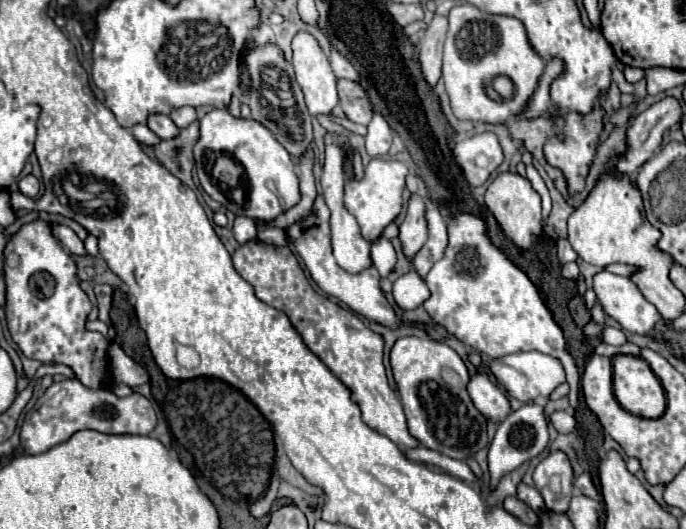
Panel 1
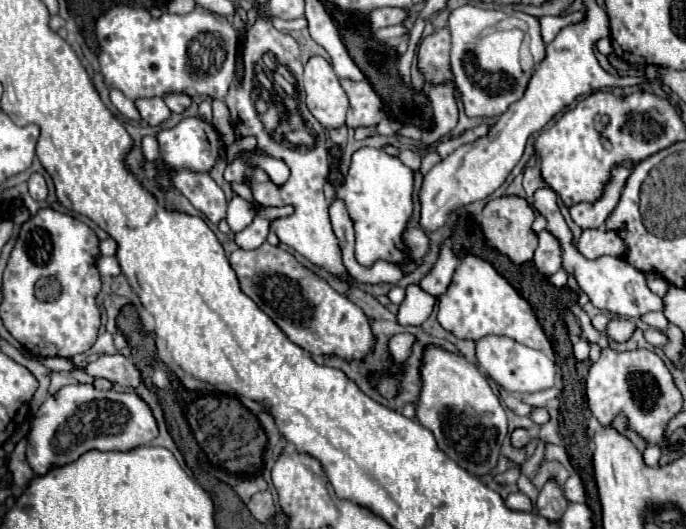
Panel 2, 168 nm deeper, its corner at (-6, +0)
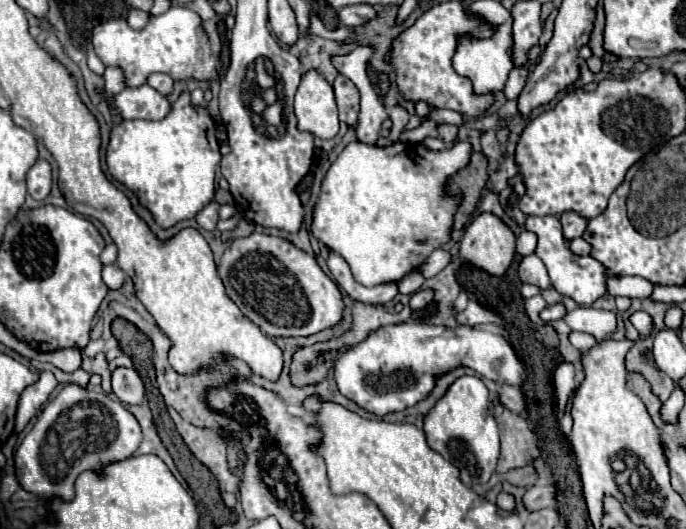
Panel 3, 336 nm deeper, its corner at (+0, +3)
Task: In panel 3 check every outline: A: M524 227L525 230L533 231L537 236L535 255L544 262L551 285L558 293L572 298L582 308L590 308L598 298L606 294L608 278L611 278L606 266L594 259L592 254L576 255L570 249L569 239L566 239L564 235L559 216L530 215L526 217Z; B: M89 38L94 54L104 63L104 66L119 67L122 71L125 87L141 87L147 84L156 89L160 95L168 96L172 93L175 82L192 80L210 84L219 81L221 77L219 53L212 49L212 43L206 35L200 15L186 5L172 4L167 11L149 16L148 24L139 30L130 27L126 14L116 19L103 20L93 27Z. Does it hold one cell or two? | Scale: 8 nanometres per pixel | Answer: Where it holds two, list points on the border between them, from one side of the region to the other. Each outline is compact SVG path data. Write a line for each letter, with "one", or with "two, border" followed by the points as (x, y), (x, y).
A: one
B: two, border (174, 82), (167, 74), (154, 72), (147, 79), (147, 83)

